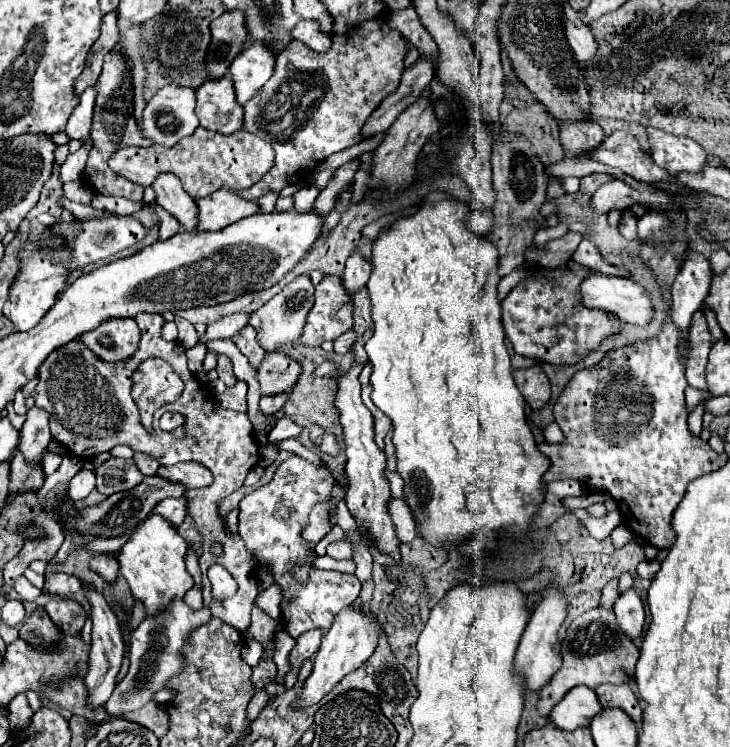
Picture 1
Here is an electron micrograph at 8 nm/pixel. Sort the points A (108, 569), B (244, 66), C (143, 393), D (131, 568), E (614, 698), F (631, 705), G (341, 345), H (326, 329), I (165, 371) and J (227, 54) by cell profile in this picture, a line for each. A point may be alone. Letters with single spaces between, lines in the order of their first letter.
A
B
C I
D
E F
G
H
J

